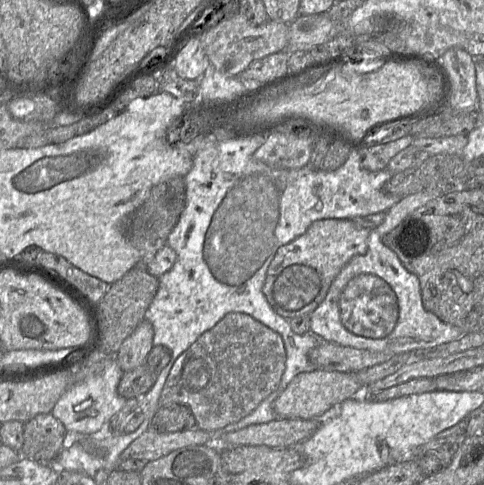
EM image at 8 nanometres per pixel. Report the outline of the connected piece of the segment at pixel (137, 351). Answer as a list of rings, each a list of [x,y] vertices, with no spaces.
[[[145,318],[136,329],[123,341],[115,354],[115,359],[123,372],[146,364],[146,359],[154,347],[154,331]]]

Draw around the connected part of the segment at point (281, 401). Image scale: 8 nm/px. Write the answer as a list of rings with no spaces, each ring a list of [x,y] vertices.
[[[315,369],[296,375],[286,389],[274,402],[274,411],[283,419],[316,419],[332,406],[339,406],[343,401],[359,395],[362,384],[356,372],[339,372]]]

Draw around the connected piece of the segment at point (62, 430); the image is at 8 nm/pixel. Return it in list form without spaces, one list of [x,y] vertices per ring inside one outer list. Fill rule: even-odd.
[[[51,413],[38,414],[24,423],[24,441],[21,451],[22,456],[39,463],[51,463],[64,447],[65,440],[69,440],[70,433],[64,425]]]

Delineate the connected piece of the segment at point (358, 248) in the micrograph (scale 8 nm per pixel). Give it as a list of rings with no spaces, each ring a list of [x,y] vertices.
[[[324,219],[313,222],[298,238],[281,246],[267,270],[263,294],[280,316],[310,315],[325,299],[342,268],[355,256],[368,249],[370,231],[349,219]]]

